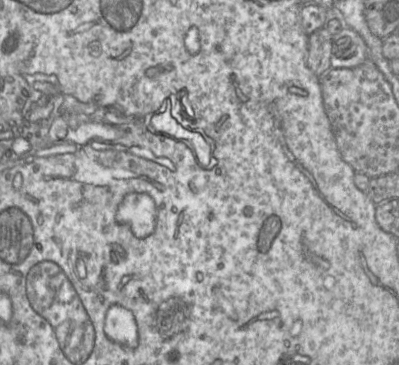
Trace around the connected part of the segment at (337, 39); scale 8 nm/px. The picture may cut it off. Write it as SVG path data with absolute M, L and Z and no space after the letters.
M348 27L331 36L331 67L354 68L368 59L368 48L363 38Z

